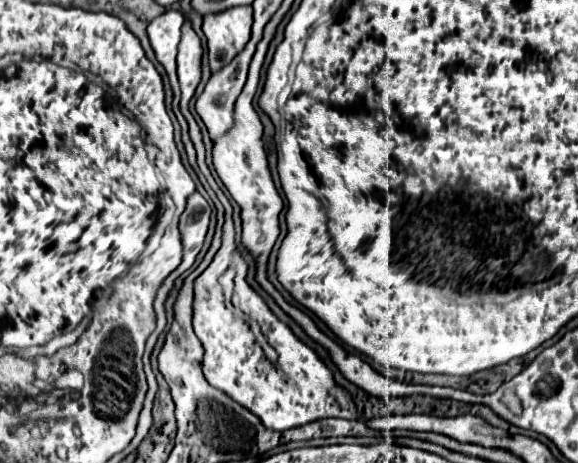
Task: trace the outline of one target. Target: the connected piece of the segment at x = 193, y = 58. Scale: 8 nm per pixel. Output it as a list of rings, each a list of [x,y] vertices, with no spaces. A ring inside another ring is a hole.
[[[190,21],[182,25],[182,41],[178,47],[178,79],[182,89],[180,109],[190,125],[190,139],[194,143],[198,155],[198,167],[208,179],[212,191],[224,205],[226,221],[222,233],[222,247],[214,255],[212,263],[196,277],[194,281],[194,303],[192,303],[192,325],[194,333],[202,341],[206,355],[204,355],[204,375],[212,387],[222,389],[234,401],[256,413],[264,427],[274,431],[286,431],[292,427],[306,425],[310,421],[318,421],[324,417],[342,417],[342,419],[360,419],[358,411],[352,403],[348,391],[338,387],[332,379],[332,371],[320,361],[320,357],[306,347],[288,325],[284,325],[262,301],[262,297],[246,283],[248,265],[236,251],[234,243],[234,225],[232,225],[232,205],[228,197],[220,191],[216,181],[210,175],[210,169],[204,163],[204,145],[200,127],[196,125],[194,117],[188,111],[188,101],[192,99],[200,79],[202,79],[202,43],[200,37],[194,33]],[[250,321],[260,325],[262,335],[266,337],[268,345],[276,351],[276,365],[272,367],[270,357],[264,353],[256,335],[250,329]]]

